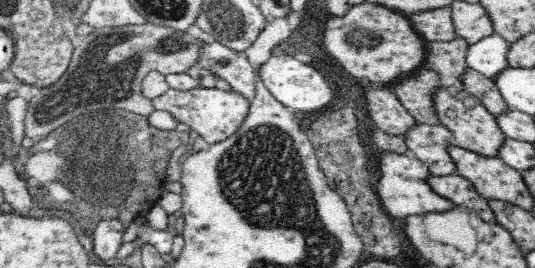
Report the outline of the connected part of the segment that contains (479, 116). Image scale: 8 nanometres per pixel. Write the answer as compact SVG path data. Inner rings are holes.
M439 87L434 92L434 103L440 124L452 132L451 144L483 157L498 156L506 136L499 128L496 116L487 110L479 98L465 90L455 91Z

